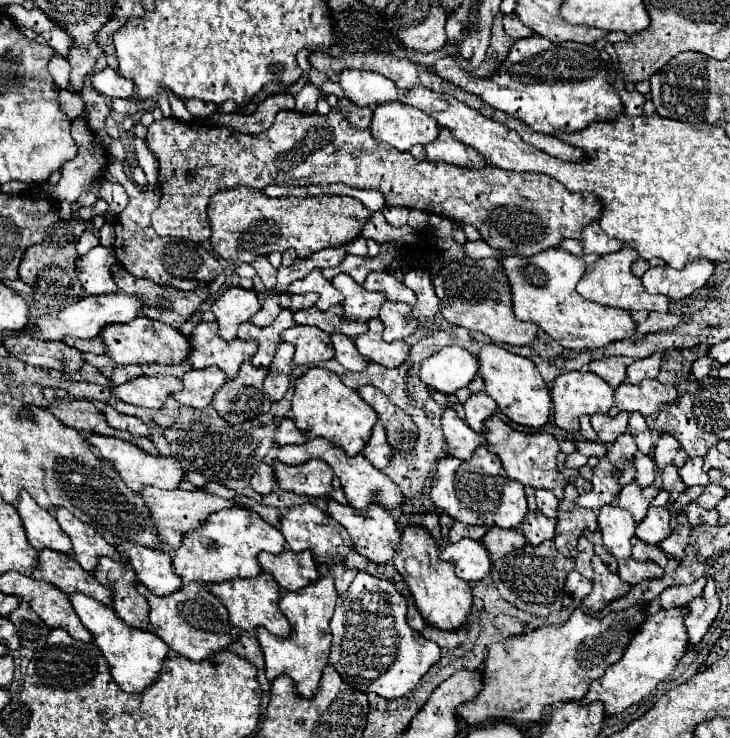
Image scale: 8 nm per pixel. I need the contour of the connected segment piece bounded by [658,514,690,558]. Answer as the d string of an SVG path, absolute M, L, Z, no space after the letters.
M680 514L676 530L672 530L672 534L666 540L662 540L658 546L670 556L684 558L684 548L688 546L688 536L690 536L690 522L684 514Z

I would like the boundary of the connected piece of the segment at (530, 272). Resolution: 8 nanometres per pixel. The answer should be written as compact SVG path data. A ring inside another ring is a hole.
M550 248L528 258L504 256L500 258L500 266L510 284L516 318L538 324L562 348L594 350L606 346L608 342L630 338L634 334L630 312L584 300L576 292L576 280L580 280L586 270L582 258L558 248Z

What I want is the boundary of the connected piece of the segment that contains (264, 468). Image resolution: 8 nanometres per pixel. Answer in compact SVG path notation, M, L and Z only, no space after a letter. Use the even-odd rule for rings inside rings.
M260 464L260 468L256 470L256 474L252 476L250 484L252 484L252 488L258 494L270 494L274 490L274 486L278 484L276 474L274 474L274 468L270 464Z

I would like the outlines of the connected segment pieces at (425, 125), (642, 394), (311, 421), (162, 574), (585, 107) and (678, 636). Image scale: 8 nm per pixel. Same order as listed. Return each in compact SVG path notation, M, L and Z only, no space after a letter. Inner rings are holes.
M388 102L374 108L370 124L372 136L378 142L386 142L400 152L408 152L416 144L430 144L438 136L438 124L422 110L406 106L402 102Z
M656 378L642 380L640 384L626 384L622 382L614 394L614 406L610 408L610 416L618 412L640 412L644 416L654 414L664 404L670 404L678 398L678 392L670 384L660 384Z
M310 368L306 374L296 378L294 398L292 398L292 418L296 426L306 432L308 438L322 436L348 452L348 456L356 456L368 444L368 436L378 420L376 410L370 404L364 404L356 390L350 390L338 376L326 368Z
M118 544L116 550L134 568L138 582L148 586L156 596L172 594L182 586L182 580L172 570L170 554L140 544Z
M542 36L516 40L508 58L488 78L474 78L458 66L454 56L444 56L426 70L442 76L470 94L480 96L492 108L526 122L532 130L542 134L552 134L558 128L574 132L596 120L614 120L624 108L618 92L606 80L600 52L594 46L578 42L552 44Z
M686 608L660 610L642 624L640 632L630 642L622 660L608 666L606 674L600 680L590 684L588 694L580 700L580 704L590 704L594 700L604 702L606 714L618 714L624 708L646 698L666 676L670 676L682 656L688 652L688 630L684 628L684 612Z

